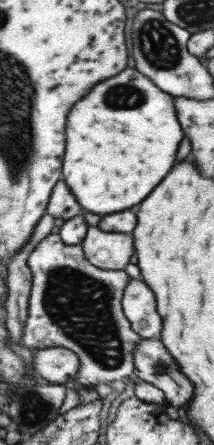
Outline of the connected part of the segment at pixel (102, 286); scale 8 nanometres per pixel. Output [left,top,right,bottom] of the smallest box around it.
[20,234,141,387]

